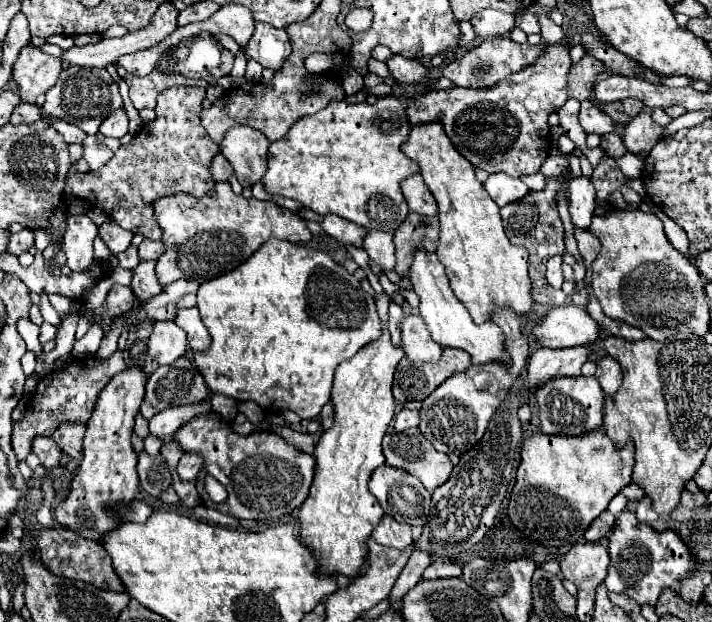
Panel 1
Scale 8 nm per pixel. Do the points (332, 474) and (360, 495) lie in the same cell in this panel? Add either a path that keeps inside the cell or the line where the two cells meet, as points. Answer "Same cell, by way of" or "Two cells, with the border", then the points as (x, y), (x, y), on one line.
Same cell, by way of (354, 484), (356, 493)

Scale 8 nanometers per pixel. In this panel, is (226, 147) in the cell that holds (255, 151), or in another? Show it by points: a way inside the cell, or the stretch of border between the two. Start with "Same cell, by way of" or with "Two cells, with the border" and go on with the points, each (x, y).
Same cell, by way of (241, 143)

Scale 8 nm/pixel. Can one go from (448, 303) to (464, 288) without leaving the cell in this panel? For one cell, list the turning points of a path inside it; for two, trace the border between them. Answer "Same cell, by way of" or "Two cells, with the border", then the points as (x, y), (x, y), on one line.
Two cells, with the border (436, 252), (439, 261), (446, 269), (452, 290), (455, 292), (457, 299), (467, 308), (473, 321), (476, 324), (481, 324), (491, 322), (492, 320)

